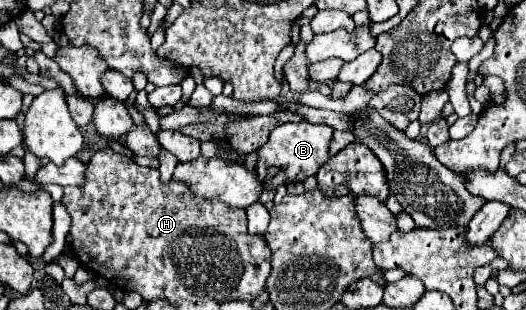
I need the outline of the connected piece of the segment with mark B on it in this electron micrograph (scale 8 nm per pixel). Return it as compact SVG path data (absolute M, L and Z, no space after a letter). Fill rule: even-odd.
M306 120L302 122L288 122L270 132L270 138L264 146L256 150L256 172L264 184L264 190L276 190L278 186L286 186L290 182L304 182L308 176L316 176L320 166L330 158L330 140L332 140L330 126L316 126ZM276 168L278 174L268 178L268 170Z

